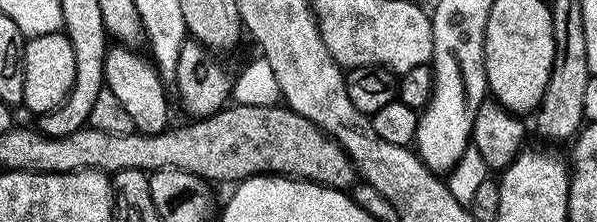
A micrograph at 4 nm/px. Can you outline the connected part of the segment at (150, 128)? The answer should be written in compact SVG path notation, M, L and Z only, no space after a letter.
M120 43L114 44L105 57L105 89L121 104L123 112L129 116L134 130L147 135L164 133L170 128L169 97L165 94L166 82L158 72L156 64L144 61L138 50Z

